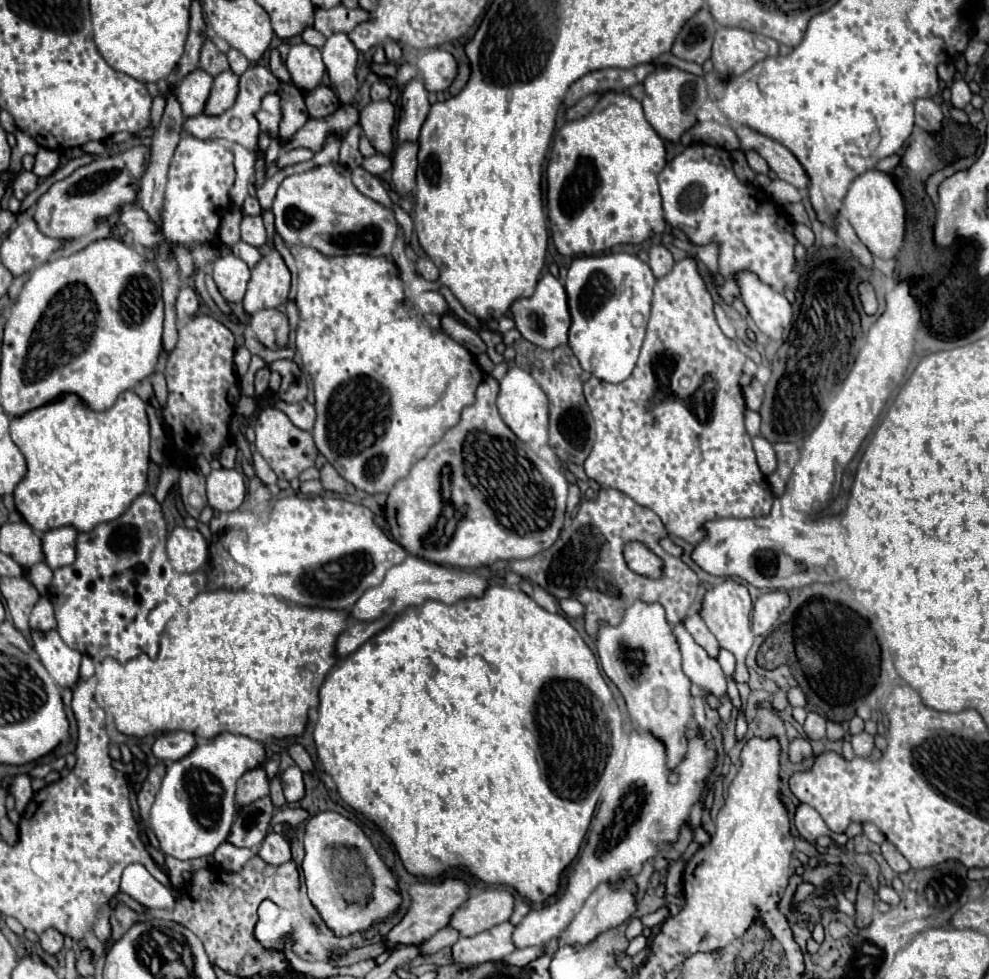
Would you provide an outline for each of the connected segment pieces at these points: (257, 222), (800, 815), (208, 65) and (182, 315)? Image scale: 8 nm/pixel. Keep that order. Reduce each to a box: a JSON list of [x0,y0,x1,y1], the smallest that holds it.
[[241,215,267,249],[793,803,831,843],[199,39,229,77],[177,287,199,321]]

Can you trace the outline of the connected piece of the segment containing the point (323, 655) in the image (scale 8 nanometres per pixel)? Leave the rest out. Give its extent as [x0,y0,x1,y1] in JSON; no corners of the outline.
[95,587,349,743]

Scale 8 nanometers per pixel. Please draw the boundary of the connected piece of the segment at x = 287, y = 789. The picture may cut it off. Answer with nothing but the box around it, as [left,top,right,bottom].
[281,765,305,803]

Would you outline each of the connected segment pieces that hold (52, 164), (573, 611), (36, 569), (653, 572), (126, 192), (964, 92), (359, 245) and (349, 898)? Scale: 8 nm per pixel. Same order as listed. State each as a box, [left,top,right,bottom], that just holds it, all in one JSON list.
[[33,149,59,179],[559,599,583,617],[27,563,53,595],[625,543,663,577],[33,147,145,241],[951,79,973,109],[271,163,397,255],[305,811,401,935]]

